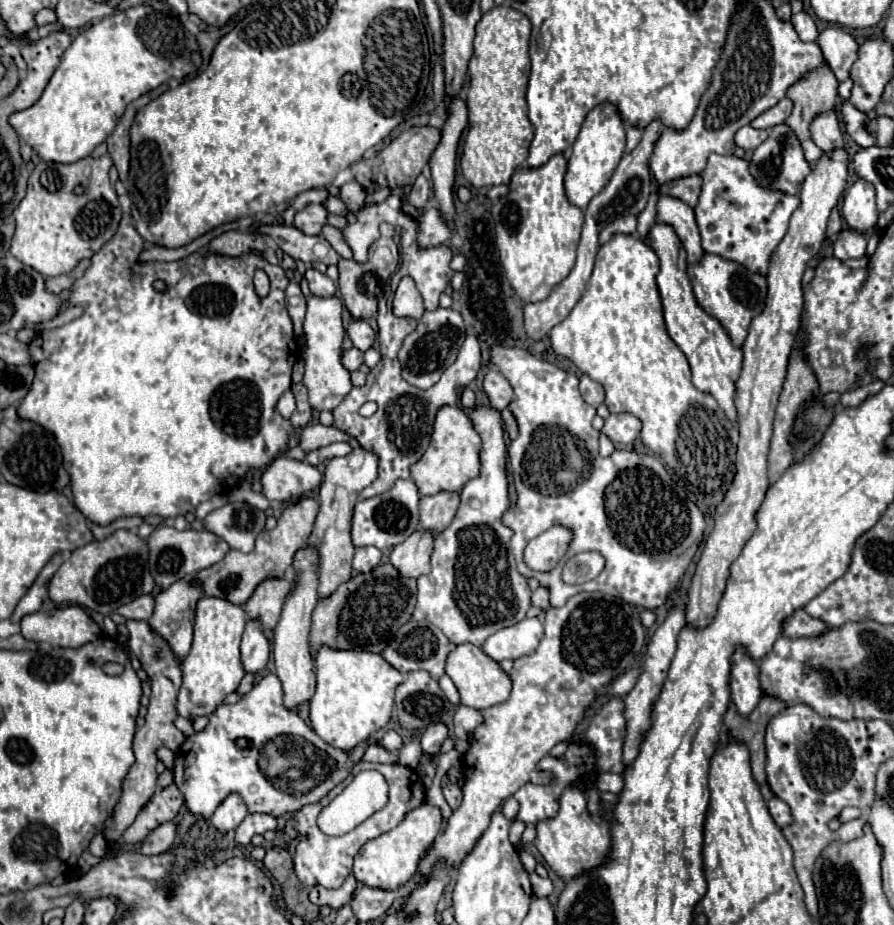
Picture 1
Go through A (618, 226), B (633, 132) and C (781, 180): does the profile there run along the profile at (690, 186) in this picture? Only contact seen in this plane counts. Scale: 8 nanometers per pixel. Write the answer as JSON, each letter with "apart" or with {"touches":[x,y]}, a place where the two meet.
{"A":"apart","B":"apart","C":"apart"}

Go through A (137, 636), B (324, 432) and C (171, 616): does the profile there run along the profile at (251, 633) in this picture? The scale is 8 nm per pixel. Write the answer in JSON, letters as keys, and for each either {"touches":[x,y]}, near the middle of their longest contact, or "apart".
{"A":"apart","B":"apart","C":"apart"}

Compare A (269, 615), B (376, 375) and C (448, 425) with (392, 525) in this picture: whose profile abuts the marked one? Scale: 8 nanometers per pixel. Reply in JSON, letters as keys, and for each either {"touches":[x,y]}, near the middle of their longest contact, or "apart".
{"A":"apart","B":{"touches":[385,491]},"C":{"touches":[415,485]}}

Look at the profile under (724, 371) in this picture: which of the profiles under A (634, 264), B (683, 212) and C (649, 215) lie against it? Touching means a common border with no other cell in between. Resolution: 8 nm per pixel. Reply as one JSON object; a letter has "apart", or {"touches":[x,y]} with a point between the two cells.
{"A":{"touches":[677,344]},"B":{"touches":[677,237]},"C":{"touches":[649,230]}}

